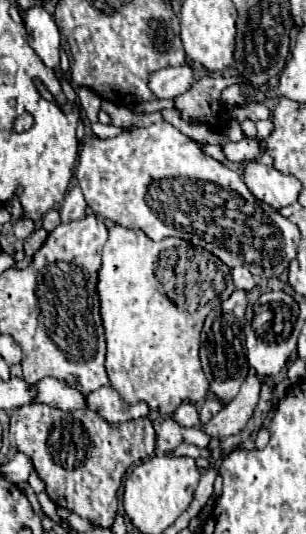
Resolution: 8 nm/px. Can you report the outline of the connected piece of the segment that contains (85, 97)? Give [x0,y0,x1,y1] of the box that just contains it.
[77,88,101,122]

